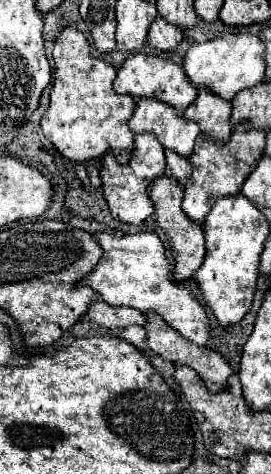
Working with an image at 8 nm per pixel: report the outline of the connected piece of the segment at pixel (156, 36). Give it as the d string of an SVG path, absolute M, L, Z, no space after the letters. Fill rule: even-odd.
M161 17L155 19L147 35L147 43L157 51L173 51L181 43L181 39L183 39L183 31L179 31L179 27L167 23Z

